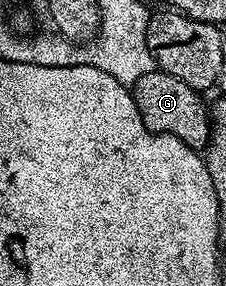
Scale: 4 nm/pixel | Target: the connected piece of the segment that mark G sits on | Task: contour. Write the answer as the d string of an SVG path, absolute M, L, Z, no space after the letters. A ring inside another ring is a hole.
M155 70L144 74L144 78L137 80L132 85L132 91L134 101L136 102L136 110L149 132L163 132L169 136L175 136L176 138L180 138L180 142L184 142L195 150L205 149L206 145L210 143L210 114L208 104L207 101L202 101L203 97L195 92L192 86L180 82L180 78L172 78L172 74Z

